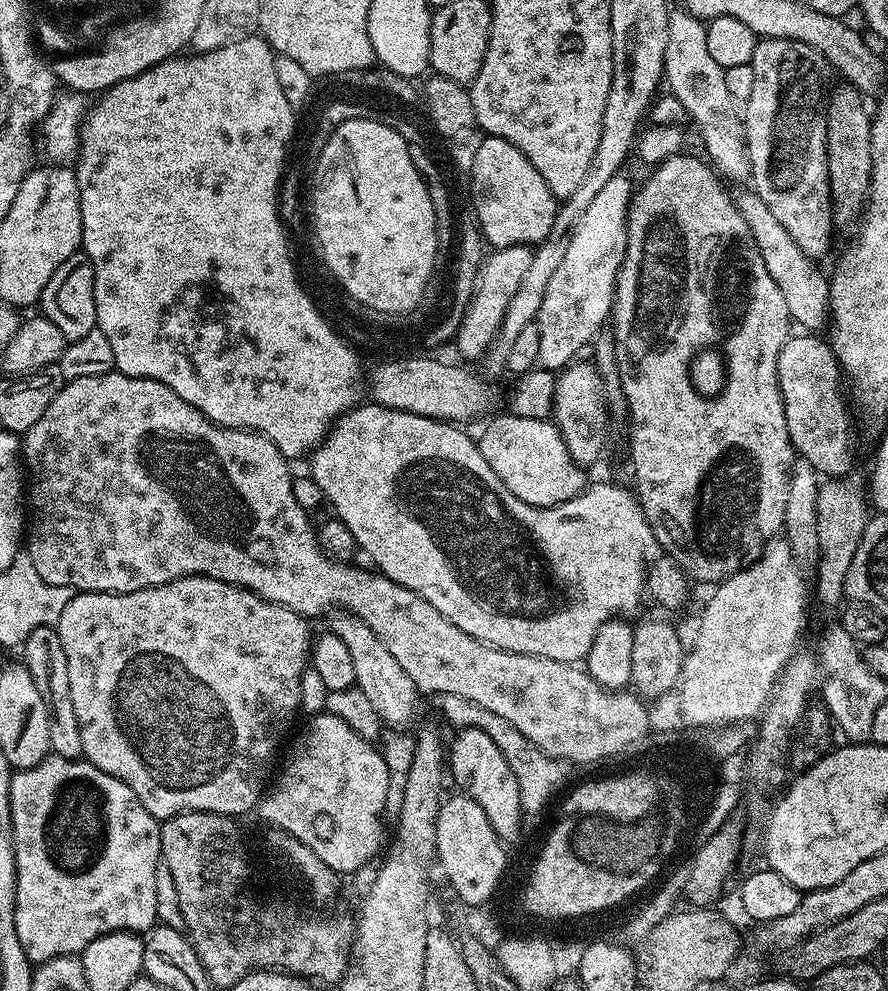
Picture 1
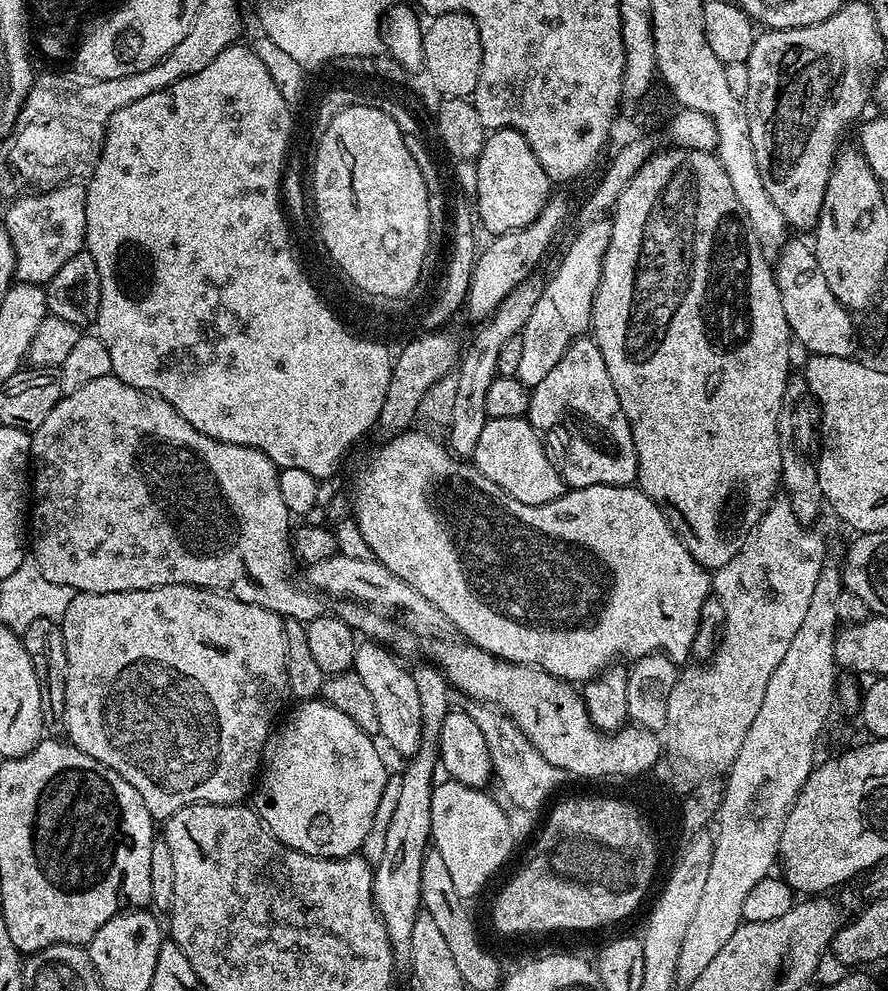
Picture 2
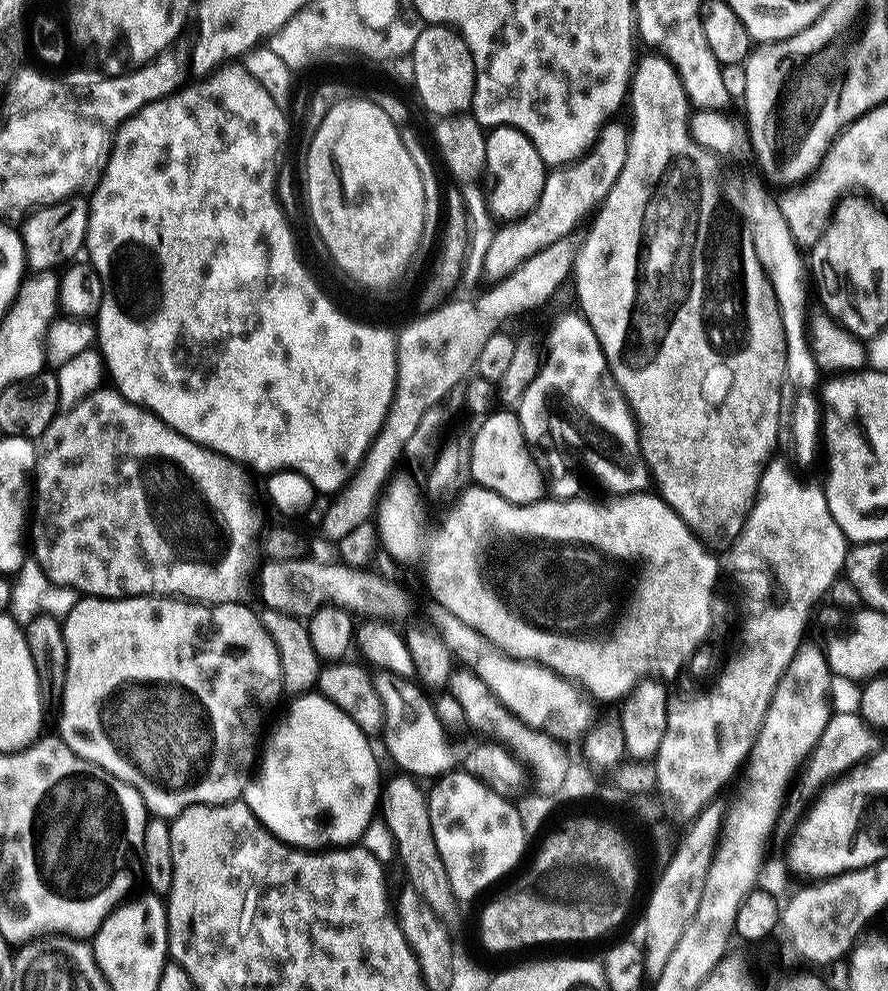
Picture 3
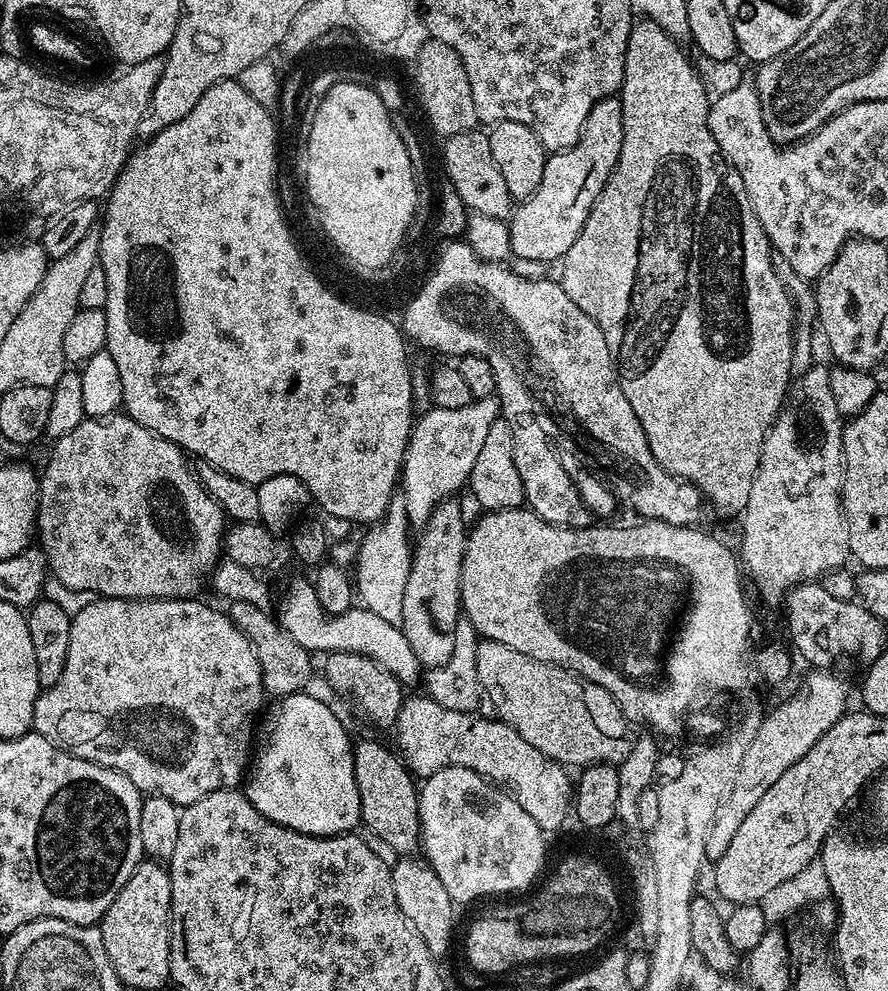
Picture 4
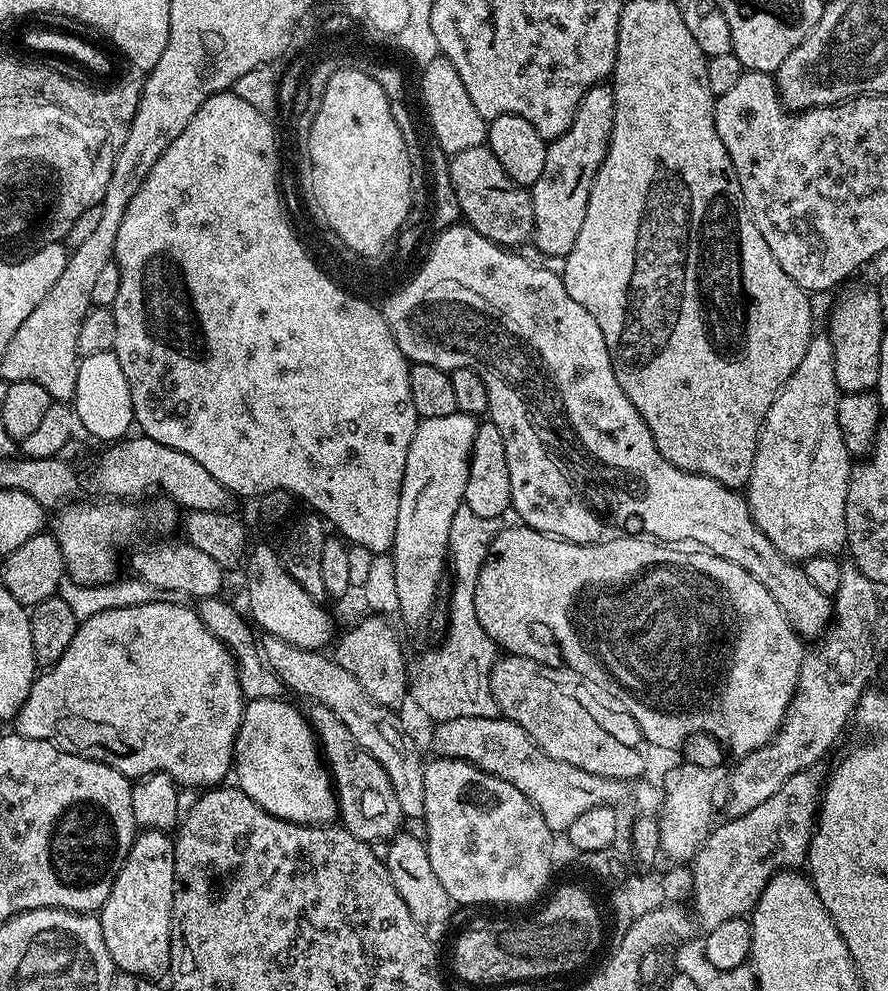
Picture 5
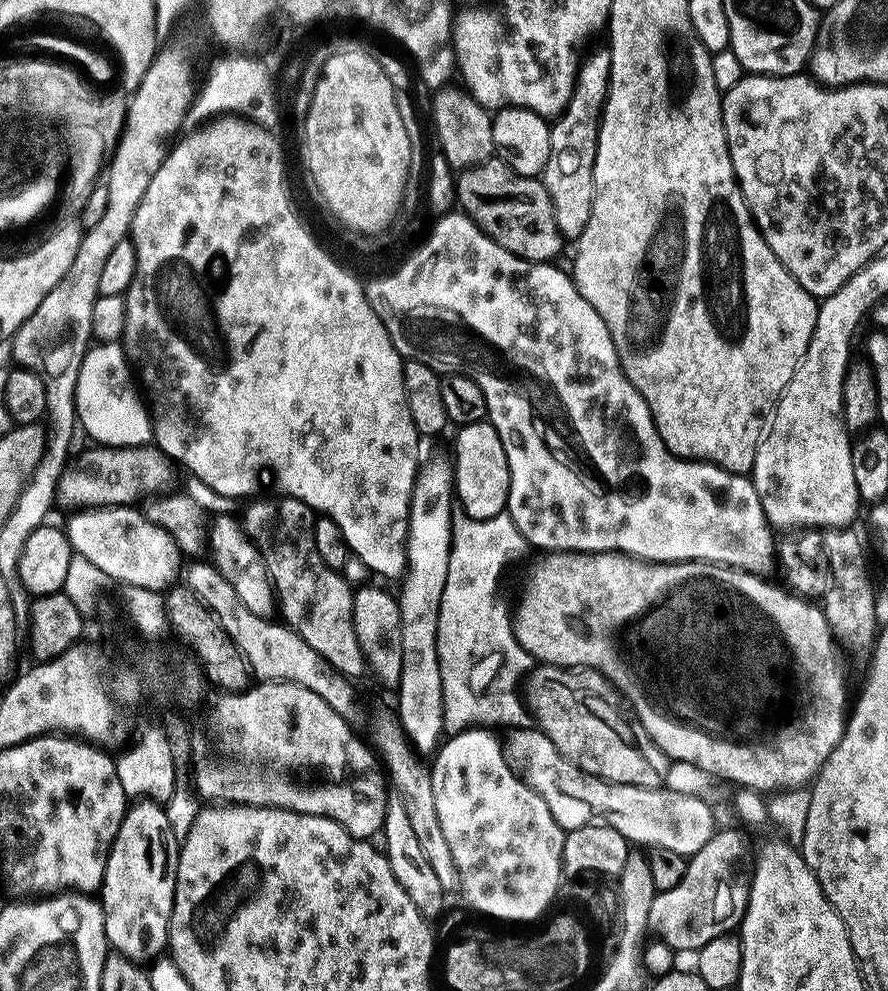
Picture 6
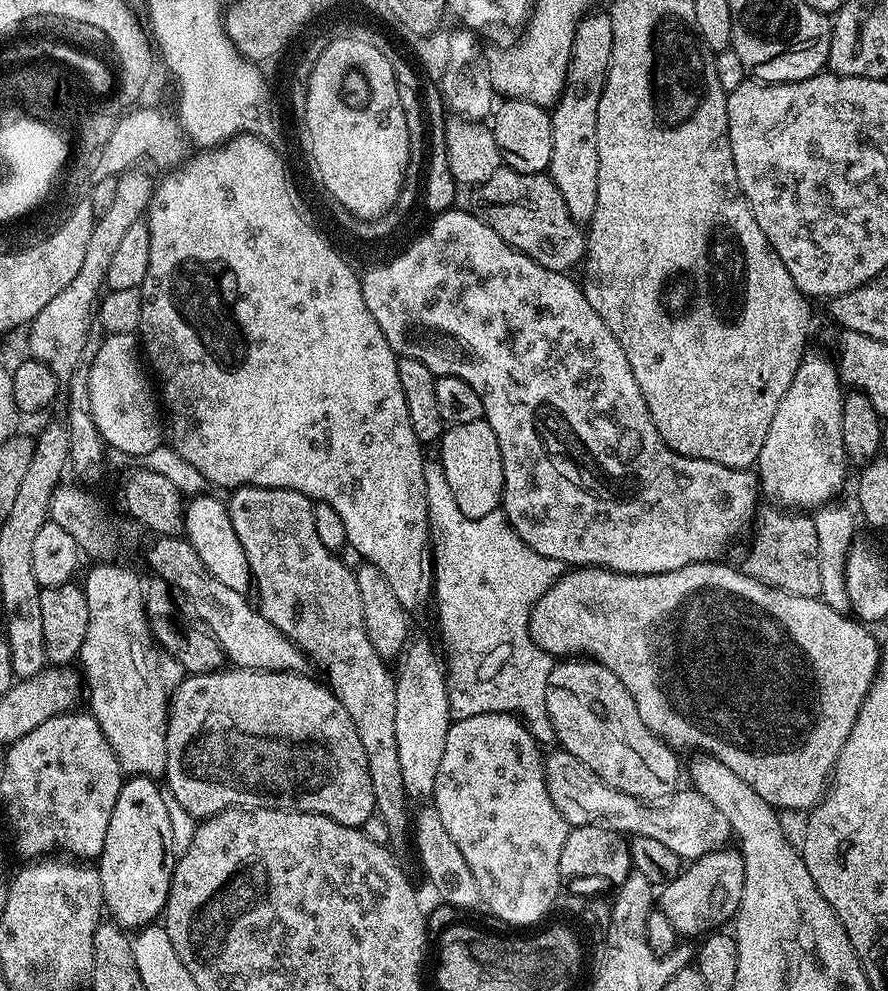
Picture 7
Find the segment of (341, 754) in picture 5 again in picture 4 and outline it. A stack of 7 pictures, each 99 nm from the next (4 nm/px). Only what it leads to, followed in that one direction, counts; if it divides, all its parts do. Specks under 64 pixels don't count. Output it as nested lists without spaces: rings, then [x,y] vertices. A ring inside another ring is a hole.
[[[376,740],[355,741],[353,768],[360,795],[360,819],[365,829],[378,834],[396,853],[412,854],[422,844],[418,784],[403,759],[389,748]]]

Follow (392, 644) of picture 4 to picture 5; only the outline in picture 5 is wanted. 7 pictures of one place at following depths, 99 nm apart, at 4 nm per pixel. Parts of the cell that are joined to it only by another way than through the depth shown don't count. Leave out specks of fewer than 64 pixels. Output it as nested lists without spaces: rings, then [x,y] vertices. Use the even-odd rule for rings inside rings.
[[[260,548],[257,552],[249,551],[246,556],[246,568],[248,564],[248,608],[252,611],[251,619],[257,629],[265,628],[263,631],[270,636],[277,636],[280,640],[285,640],[288,644],[293,644],[299,648],[310,648],[313,650],[324,650],[333,643],[332,636],[332,616],[320,605],[321,601],[312,596],[301,586],[297,580],[290,578],[280,562],[280,557],[275,551],[268,548]]]

